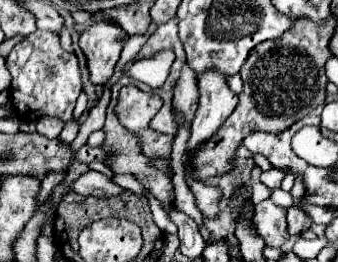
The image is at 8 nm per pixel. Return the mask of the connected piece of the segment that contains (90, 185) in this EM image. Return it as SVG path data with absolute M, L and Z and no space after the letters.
M95 170L85 172L77 182L73 182L73 190L79 194L97 196L97 198L111 198L111 196L119 196L119 194L127 192L125 188L115 184L111 180L111 176L105 176L105 174L95 172Z

